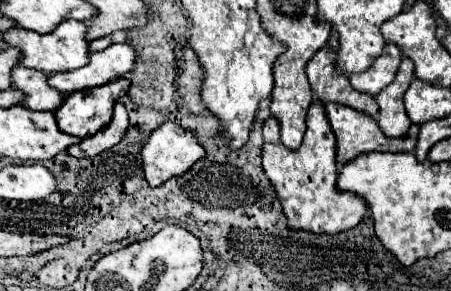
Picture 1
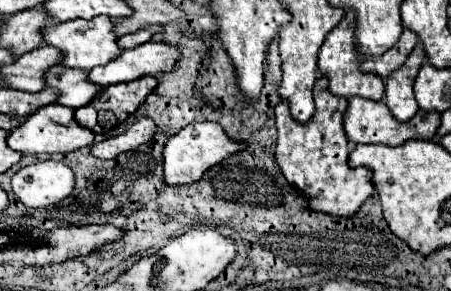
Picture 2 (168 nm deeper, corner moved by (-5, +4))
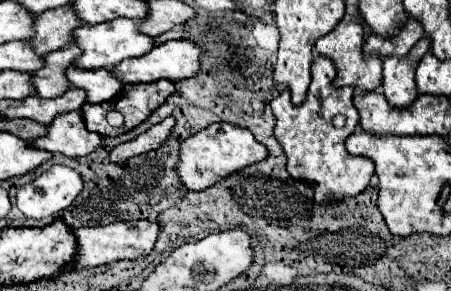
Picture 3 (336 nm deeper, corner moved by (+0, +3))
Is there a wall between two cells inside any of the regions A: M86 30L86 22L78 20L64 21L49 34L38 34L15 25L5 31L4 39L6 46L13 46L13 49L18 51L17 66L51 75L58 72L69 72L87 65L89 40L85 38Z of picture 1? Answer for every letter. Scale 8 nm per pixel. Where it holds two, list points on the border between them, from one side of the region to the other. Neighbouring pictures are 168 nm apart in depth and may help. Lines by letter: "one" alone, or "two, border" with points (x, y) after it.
A: one

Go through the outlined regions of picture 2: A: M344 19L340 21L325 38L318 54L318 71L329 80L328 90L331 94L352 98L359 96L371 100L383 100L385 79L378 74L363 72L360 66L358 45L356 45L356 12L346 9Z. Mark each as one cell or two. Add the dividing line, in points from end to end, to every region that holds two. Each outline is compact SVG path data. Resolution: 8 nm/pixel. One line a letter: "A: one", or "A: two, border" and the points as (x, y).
A: one

